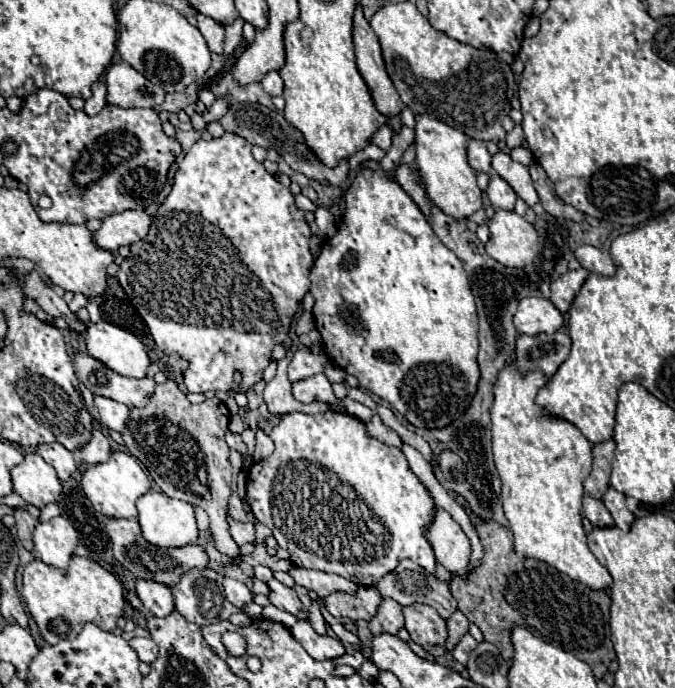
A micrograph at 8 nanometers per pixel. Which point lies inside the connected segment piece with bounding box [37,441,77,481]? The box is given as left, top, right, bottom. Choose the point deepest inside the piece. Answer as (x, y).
(55, 454)

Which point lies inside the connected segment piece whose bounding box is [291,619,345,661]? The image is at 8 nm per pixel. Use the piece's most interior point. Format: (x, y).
(320, 647)

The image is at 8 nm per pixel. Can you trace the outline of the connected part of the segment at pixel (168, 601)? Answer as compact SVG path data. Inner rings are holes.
M137 579L137 595L143 601L143 605L157 617L165 617L169 615L175 605L173 605L173 597L171 597L171 589L163 583L157 581L149 581L149 579Z

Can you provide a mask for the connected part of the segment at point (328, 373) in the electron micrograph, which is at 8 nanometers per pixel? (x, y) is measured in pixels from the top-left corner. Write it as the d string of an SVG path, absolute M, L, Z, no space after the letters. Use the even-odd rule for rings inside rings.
M327 363L327 365L323 367L323 373L325 373L325 377L327 377L331 383L335 383L335 381L343 383L343 381L345 381L345 375L347 375L343 369L339 369L337 365L331 365L331 363Z

